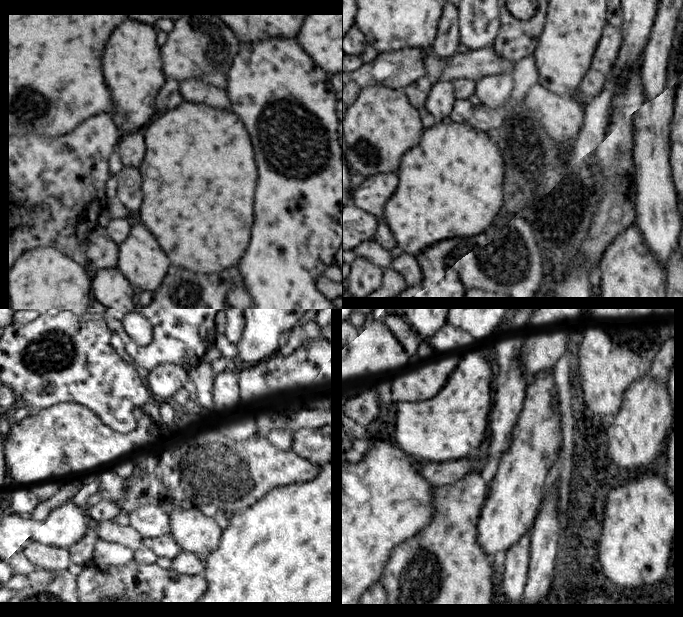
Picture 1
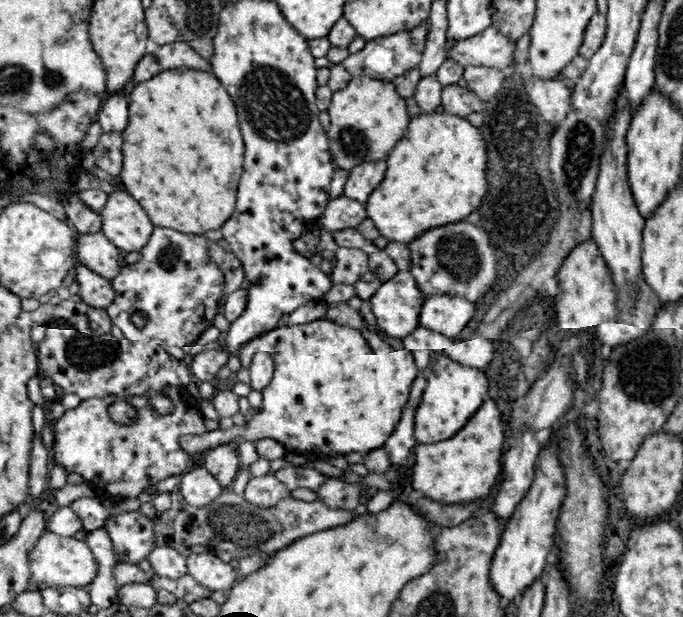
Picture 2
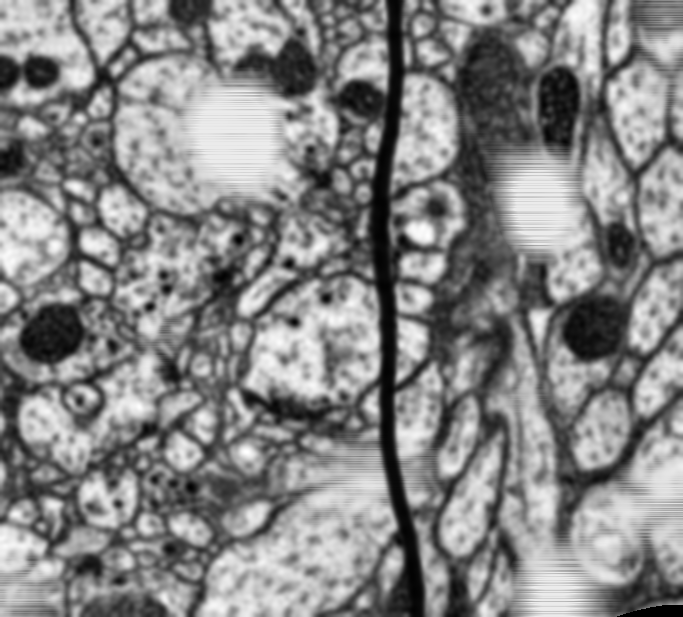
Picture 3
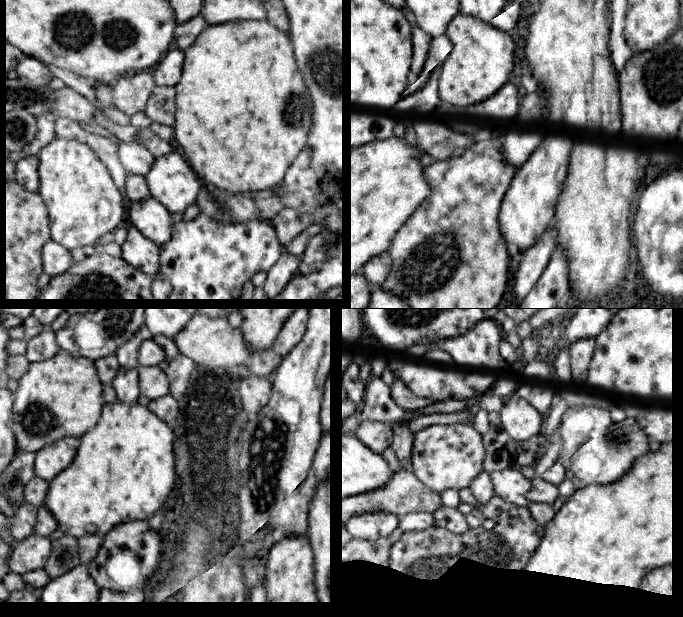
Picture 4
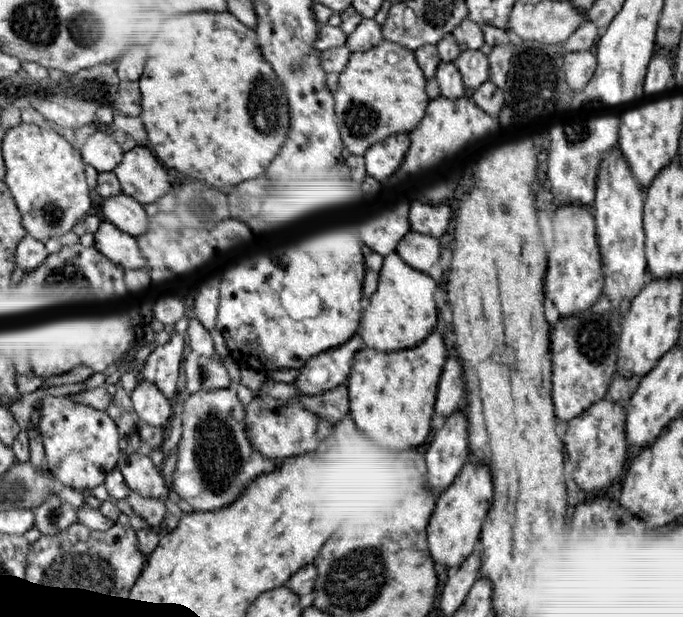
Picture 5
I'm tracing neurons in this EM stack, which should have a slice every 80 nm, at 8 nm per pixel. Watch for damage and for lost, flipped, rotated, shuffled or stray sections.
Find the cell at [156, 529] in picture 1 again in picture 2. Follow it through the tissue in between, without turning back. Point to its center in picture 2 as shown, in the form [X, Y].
[167, 562]

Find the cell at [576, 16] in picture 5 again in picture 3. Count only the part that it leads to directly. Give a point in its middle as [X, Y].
[481, 5]

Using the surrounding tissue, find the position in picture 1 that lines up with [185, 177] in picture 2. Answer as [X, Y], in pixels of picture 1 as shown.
[201, 209]

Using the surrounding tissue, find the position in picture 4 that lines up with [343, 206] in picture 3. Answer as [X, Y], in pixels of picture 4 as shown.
[6, 532]

